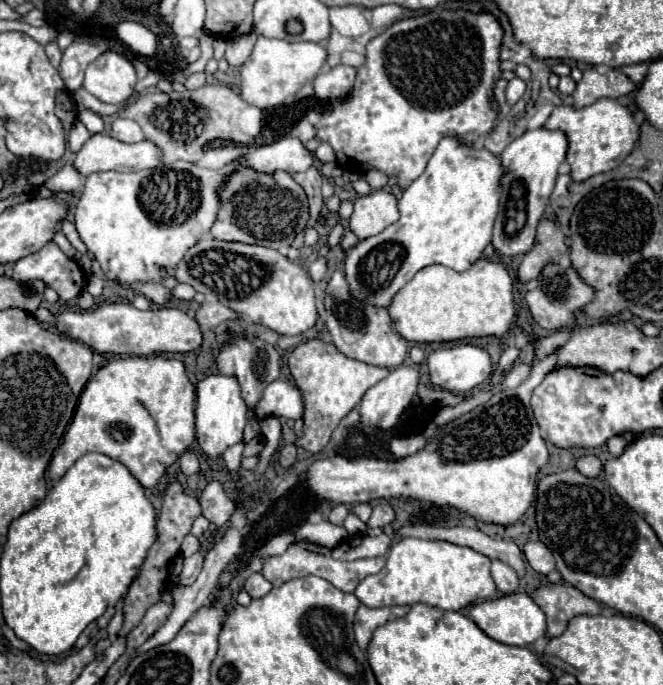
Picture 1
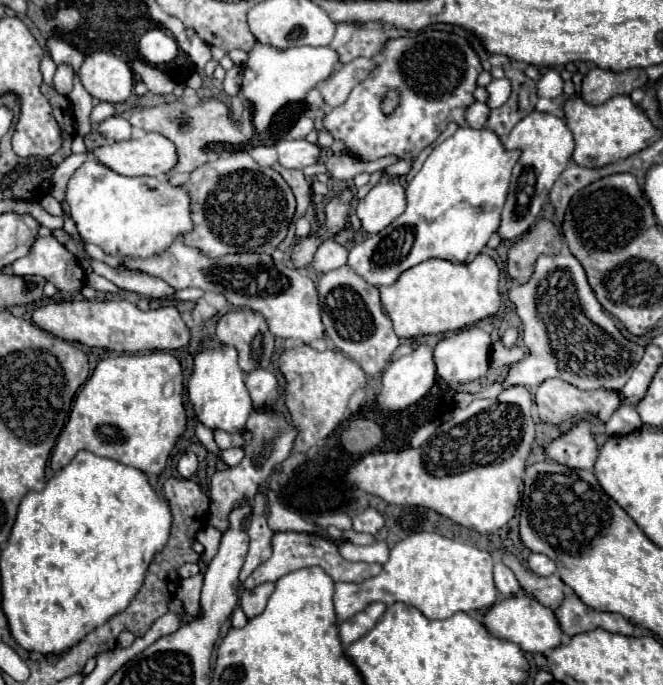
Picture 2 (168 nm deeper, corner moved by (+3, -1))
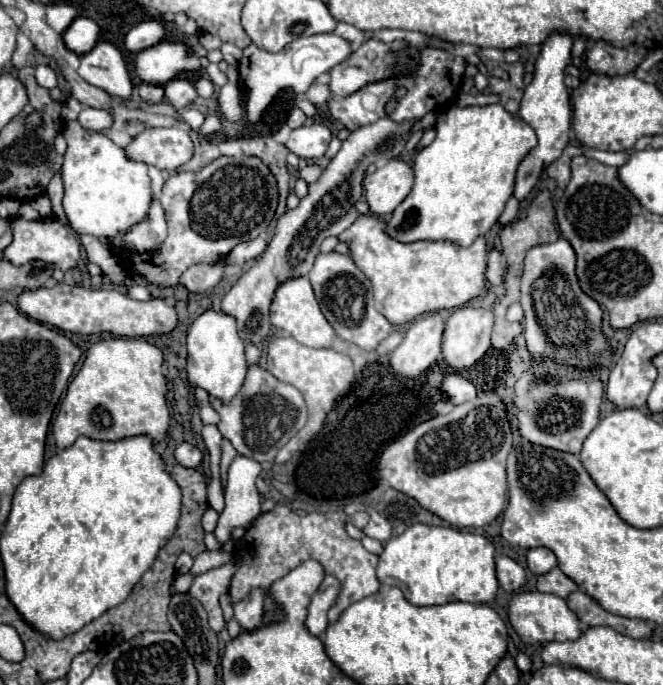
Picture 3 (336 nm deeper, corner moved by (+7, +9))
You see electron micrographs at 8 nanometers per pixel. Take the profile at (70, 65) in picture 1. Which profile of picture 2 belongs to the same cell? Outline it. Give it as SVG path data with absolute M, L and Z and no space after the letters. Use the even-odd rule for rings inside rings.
M59 64L55 78L53 78L53 88L59 94L67 96L73 90L73 76L75 76L75 70L73 70L71 64Z

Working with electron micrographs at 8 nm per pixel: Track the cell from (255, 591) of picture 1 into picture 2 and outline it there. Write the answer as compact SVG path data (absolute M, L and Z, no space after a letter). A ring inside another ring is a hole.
M265 582L265 584L259 584L253 590L243 590L241 592L241 608L247 614L247 618L253 618L253 616L263 612L263 608L265 608L269 596L273 594L273 590L275 590L275 584Z

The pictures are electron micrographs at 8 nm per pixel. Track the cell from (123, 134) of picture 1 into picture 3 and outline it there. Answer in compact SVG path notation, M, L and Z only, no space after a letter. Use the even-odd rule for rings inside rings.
M83 108L77 116L77 122L91 132L101 132L107 130L113 124L113 116L107 110L97 110L97 108Z

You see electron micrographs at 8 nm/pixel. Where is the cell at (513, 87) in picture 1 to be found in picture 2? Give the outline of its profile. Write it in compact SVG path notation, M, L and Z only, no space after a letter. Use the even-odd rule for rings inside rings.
M507 78L493 80L487 86L487 90L489 90L489 102L487 102L489 108L501 108L509 100L509 96L511 96L511 84L509 84Z

